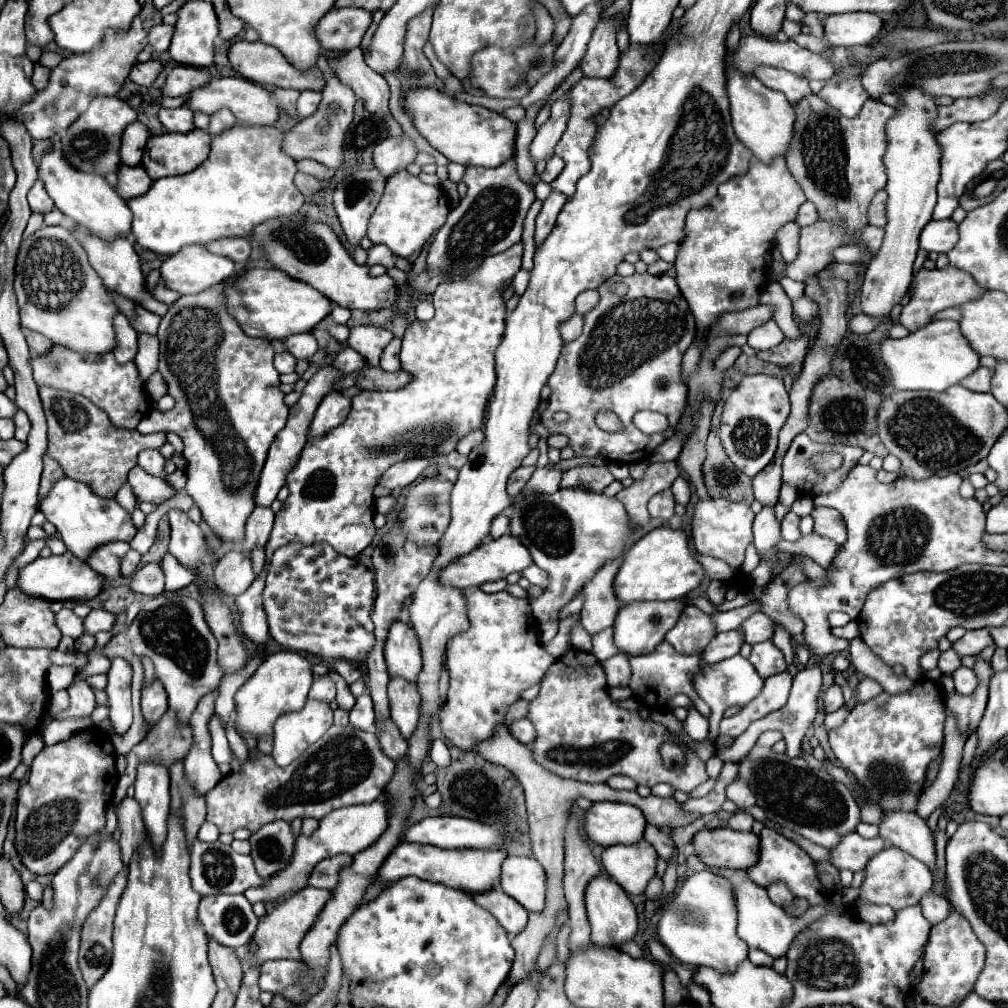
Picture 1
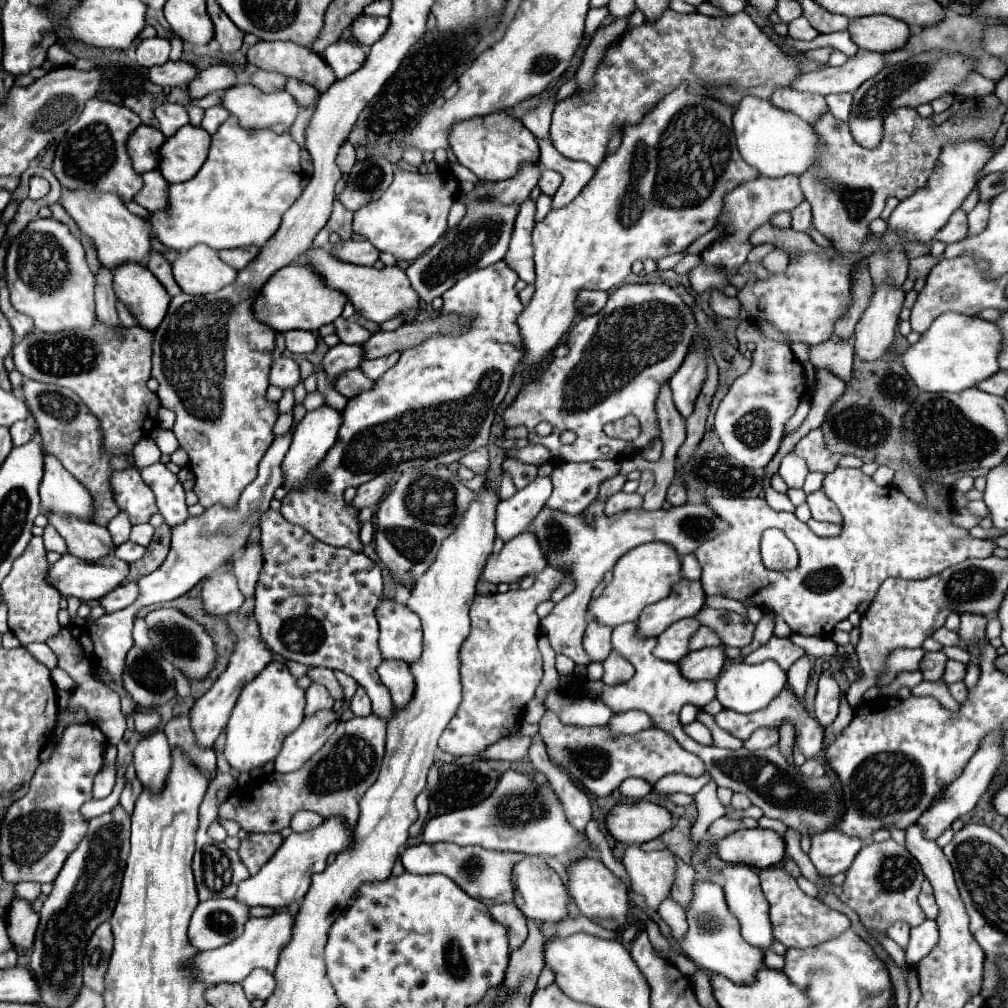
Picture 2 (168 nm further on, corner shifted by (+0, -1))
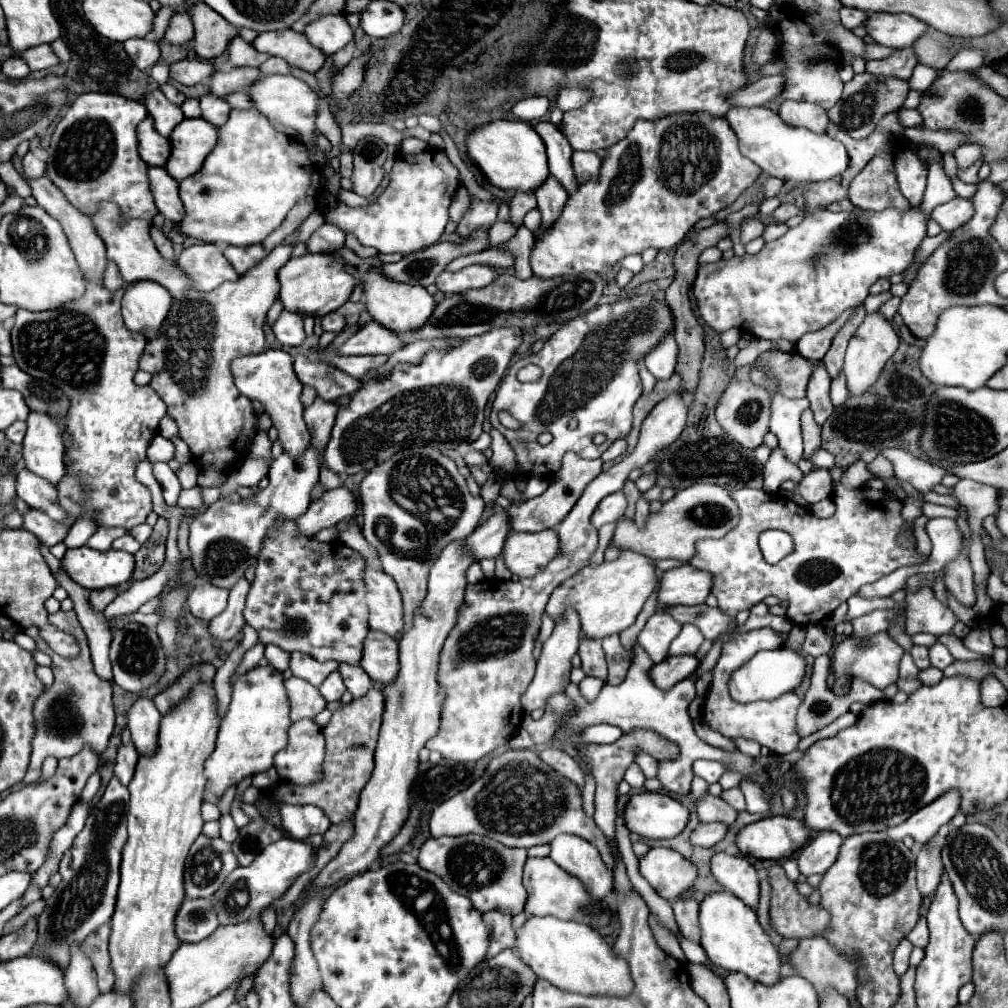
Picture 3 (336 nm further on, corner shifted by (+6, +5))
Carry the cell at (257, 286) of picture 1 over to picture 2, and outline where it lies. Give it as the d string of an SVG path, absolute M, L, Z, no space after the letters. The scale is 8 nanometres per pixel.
M288 265L276 271L254 303L254 315L258 321L270 325L274 331L284 329L282 333L290 329L308 329L318 331L322 325L334 323L336 317L340 317L346 303L346 295L330 289L324 279L310 267L310 265Z

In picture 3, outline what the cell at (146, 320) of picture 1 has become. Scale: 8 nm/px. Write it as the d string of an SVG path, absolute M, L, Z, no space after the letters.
M108 261L106 275L104 275L104 287L108 291L118 291L122 285L124 285L124 279L118 275L118 267L114 267L114 263Z

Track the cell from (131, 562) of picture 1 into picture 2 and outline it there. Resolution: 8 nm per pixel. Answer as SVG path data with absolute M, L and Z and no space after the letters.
M126 541L126 543L122 543L122 545L118 545L116 549L114 549L114 555L118 557L118 559L122 559L122 561L126 561L126 563L132 563L132 561L136 561L136 559L140 559L142 555L144 555L144 547L142 545L136 545L136 543L132 543L132 541Z

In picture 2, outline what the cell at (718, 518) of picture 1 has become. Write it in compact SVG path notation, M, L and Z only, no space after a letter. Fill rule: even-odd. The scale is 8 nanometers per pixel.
M836 469L834 473L828 473L824 479L824 491L826 495L838 505L844 521L842 531L836 537L818 537L814 535L808 525L798 519L793 512L772 511L768 503L762 501L762 497L710 497L706 503L716 511L718 517L730 523L730 529L724 535L718 535L710 539L708 543L700 545L696 549L696 559L702 565L702 585L706 595L722 595L736 599L750 605L766 605L772 607L774 613L780 613L790 629L800 635L824 635L832 633L836 623L842 619L848 619L852 611L864 601L872 601L878 587L888 577L900 577L900 579L928 579L936 573L942 573L944 569L962 563L970 557L990 557L996 545L992 541L972 539L966 529L954 527L950 523L950 499L940 499L936 483L926 485L926 505L916 505L910 501L900 489L888 485L880 487L876 485L868 475L864 475L860 469ZM776 527L782 529L788 539L796 545L800 553L800 563L792 571L770 571L764 567L760 559L760 537L762 531Z

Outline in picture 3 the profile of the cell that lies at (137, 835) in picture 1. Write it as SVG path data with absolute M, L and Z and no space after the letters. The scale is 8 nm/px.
M132 743L120 745L118 759L116 759L116 767L114 767L114 775L120 779L122 785L128 785L130 779L134 777L136 763L138 763L138 753L134 751L134 745Z

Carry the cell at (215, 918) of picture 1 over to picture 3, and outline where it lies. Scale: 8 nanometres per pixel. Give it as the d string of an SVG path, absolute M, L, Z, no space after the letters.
M184 899L176 917L176 935L184 943L196 943L220 927L212 899Z

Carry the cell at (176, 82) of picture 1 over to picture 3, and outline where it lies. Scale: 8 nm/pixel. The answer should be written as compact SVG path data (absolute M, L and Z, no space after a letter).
M234 67L232 71L216 71L210 77L208 87L210 87L210 93L214 93L216 97L222 97L226 93L246 89L260 75L262 75L262 71L252 69L252 67Z

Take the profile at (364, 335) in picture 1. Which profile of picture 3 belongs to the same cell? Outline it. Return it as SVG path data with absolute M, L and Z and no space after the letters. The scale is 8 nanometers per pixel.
M330 313L330 315L324 315L320 319L320 325L324 331L334 331L334 333L340 333L344 327L346 327L346 319L340 315L340 313Z

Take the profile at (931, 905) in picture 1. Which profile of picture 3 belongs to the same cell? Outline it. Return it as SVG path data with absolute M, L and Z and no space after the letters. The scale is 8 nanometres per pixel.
M926 843L926 847L920 849L916 859L918 869L918 891L922 897L930 897L936 891L940 883L940 875L944 871L940 861L940 847L936 843Z

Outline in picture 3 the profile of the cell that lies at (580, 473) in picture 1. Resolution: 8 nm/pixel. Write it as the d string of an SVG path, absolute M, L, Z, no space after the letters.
M566 453L564 459L562 459L562 467L554 473L554 479L550 483L550 487L526 501L526 503L520 503L516 507L510 509L510 525L512 525L512 531L526 531L526 533L534 533L534 531L540 531L540 529L550 529L554 525L558 525L568 513L570 509L576 505L576 501L580 499L580 495L584 493L586 485L598 477L602 471L602 459L582 459L574 453Z

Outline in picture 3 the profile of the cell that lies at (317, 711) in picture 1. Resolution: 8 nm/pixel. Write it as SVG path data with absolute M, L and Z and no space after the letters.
M300 719L288 731L288 745L276 753L278 775L292 783L312 783L324 759L322 727L314 719Z

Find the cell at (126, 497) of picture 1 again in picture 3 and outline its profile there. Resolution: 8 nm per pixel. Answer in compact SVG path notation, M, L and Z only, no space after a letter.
M98 527L98 531L88 539L86 545L94 547L94 549L100 549L100 551L108 551L110 545L112 545L112 541L118 539L118 537L122 537L124 533L126 531L120 529L120 527L116 527L116 529L112 529L112 527Z

